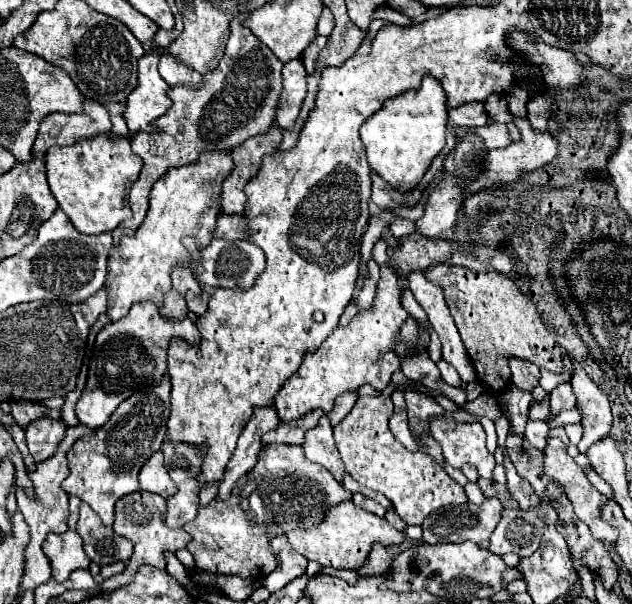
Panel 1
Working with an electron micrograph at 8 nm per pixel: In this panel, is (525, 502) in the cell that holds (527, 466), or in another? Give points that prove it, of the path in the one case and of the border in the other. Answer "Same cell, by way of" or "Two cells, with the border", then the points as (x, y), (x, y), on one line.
Two cells, with the border (509, 458), (516, 467), (518, 474), (530, 482), (533, 489), (535, 489), (535, 493), (541, 499)

